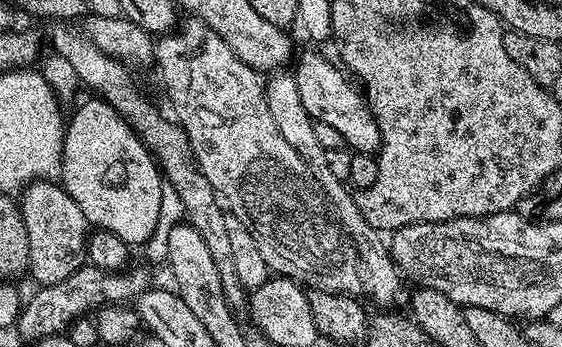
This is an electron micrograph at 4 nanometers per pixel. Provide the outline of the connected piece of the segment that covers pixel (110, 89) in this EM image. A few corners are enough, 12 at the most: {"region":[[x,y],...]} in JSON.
{"region":[[57,26],[53,48],[125,121],[211,250],[223,294],[244,309],[230,217],[187,134],[137,90],[134,73]]}

